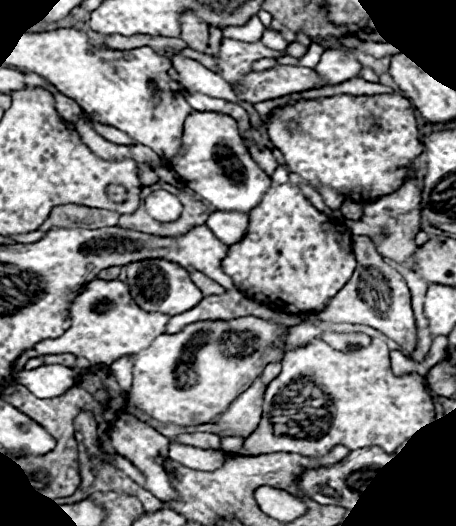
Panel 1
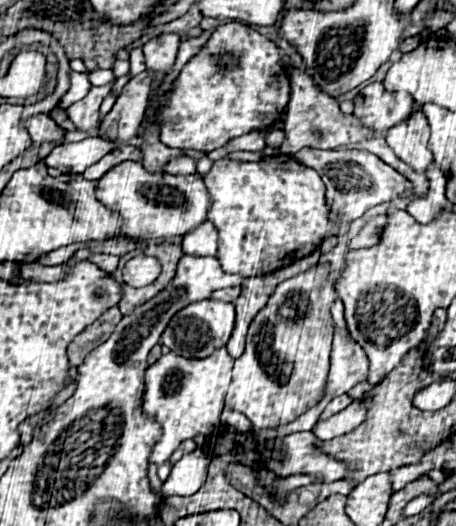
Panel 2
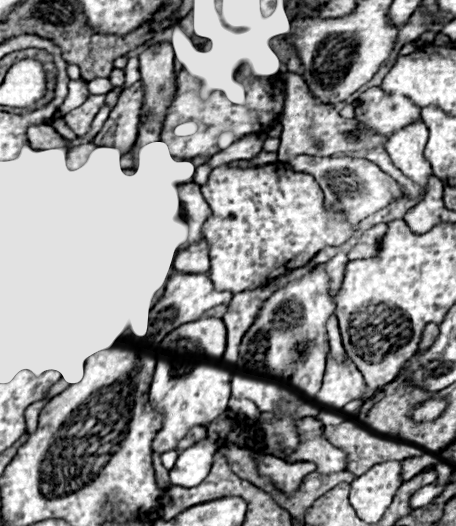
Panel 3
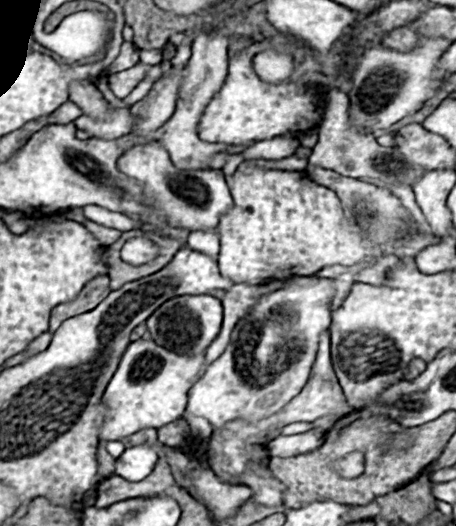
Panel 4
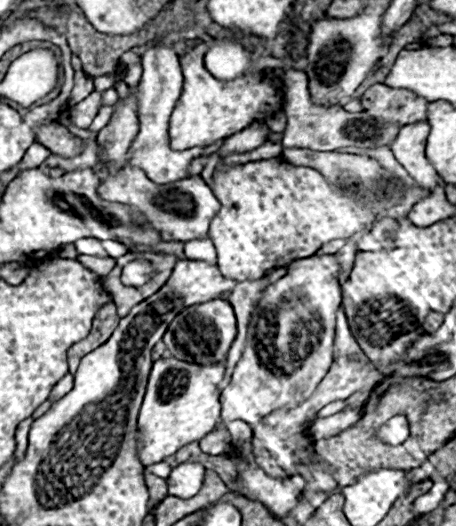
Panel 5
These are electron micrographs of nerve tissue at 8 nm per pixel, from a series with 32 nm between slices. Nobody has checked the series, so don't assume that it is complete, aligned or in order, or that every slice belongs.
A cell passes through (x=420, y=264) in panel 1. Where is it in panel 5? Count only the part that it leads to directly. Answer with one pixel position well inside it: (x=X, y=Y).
(x=400, y=107)

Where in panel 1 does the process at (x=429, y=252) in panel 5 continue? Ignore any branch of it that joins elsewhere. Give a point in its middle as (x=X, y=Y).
(x=321, y=399)

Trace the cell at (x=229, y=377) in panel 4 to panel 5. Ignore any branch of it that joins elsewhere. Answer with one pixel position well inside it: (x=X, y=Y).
(x=290, y=346)

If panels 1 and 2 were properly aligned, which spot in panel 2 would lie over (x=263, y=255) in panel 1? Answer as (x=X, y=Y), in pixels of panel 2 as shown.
(x=247, y=232)

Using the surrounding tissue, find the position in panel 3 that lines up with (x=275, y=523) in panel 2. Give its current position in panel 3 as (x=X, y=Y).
(x=281, y=511)

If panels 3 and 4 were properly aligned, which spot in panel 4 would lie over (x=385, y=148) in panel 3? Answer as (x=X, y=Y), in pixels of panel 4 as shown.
(x=412, y=184)

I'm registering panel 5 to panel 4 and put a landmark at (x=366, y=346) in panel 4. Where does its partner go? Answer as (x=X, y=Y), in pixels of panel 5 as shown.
(x=382, y=311)

